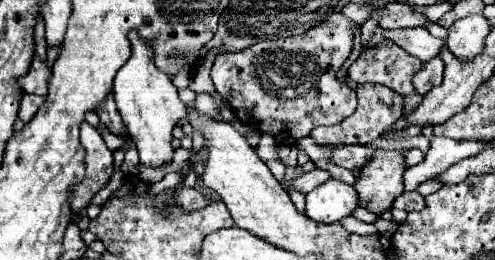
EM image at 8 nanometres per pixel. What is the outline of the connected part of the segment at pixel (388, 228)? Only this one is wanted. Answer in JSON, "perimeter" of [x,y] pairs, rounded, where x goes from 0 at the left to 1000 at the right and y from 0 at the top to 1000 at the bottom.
{"perimeter":[[[764,838],[754,862],[758,865],[762,888],[782,915],[790,912],[806,869],[806,862],[798,850],[782,850],[772,838]]]}

